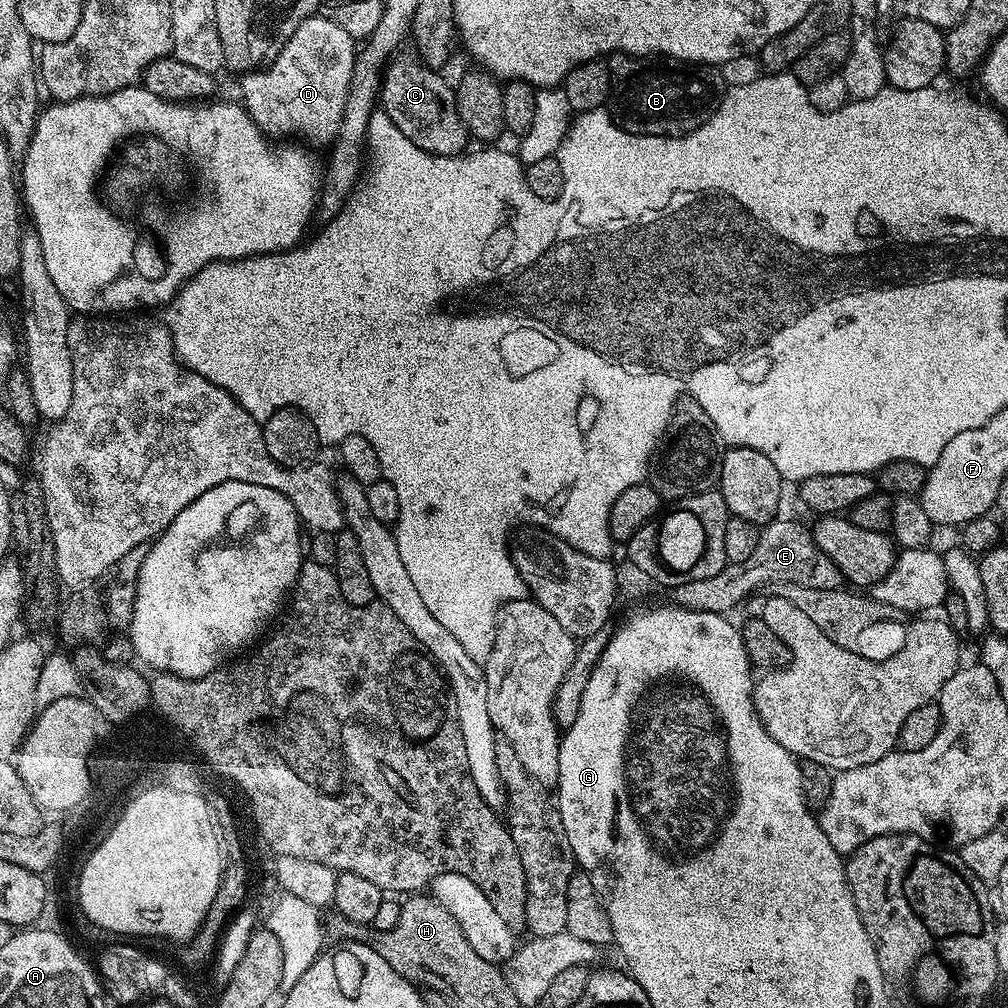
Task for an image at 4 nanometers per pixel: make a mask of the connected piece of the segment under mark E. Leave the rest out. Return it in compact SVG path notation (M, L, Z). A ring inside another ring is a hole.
M777 518L761 529L757 549L745 562L728 563L711 578L683 583L673 589L673 603L700 613L725 615L731 613L730 610L756 588L780 582L794 582L795 585L810 586L811 589L836 589L843 585L844 579L831 558L820 551L806 524Z

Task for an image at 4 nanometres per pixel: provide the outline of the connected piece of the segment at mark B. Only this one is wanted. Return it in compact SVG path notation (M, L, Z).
M613 52L607 57L612 83L611 107L620 127L639 136L686 136L698 130L716 113L725 85L720 85L720 76L715 67L707 64L689 64L671 58L651 56L630 56L626 52Z

